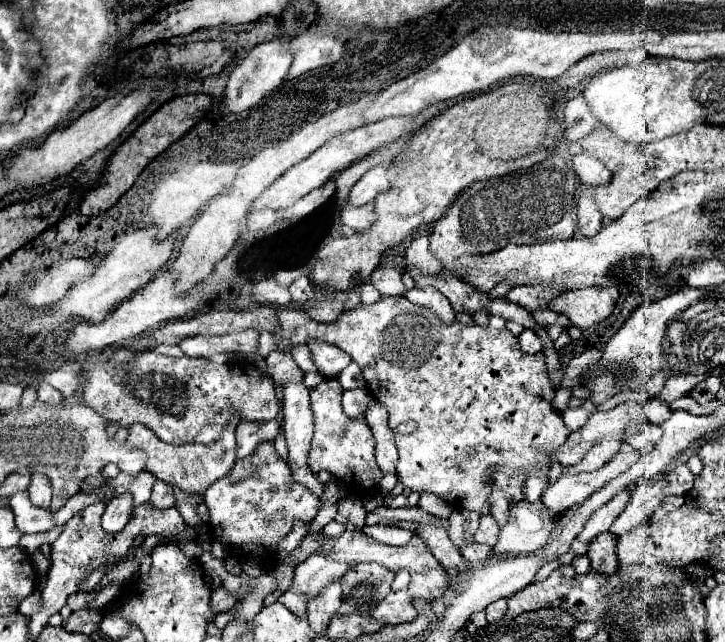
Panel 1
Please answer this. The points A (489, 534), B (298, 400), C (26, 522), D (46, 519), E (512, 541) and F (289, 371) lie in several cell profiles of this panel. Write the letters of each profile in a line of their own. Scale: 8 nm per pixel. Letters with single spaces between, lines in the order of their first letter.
A
B
C D
E
F

